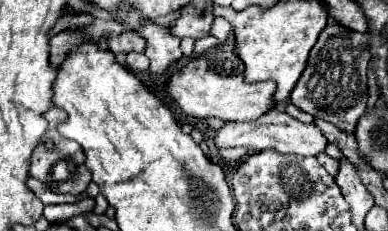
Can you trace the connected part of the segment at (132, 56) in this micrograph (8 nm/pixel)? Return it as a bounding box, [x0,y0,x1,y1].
[126,52,148,72]

